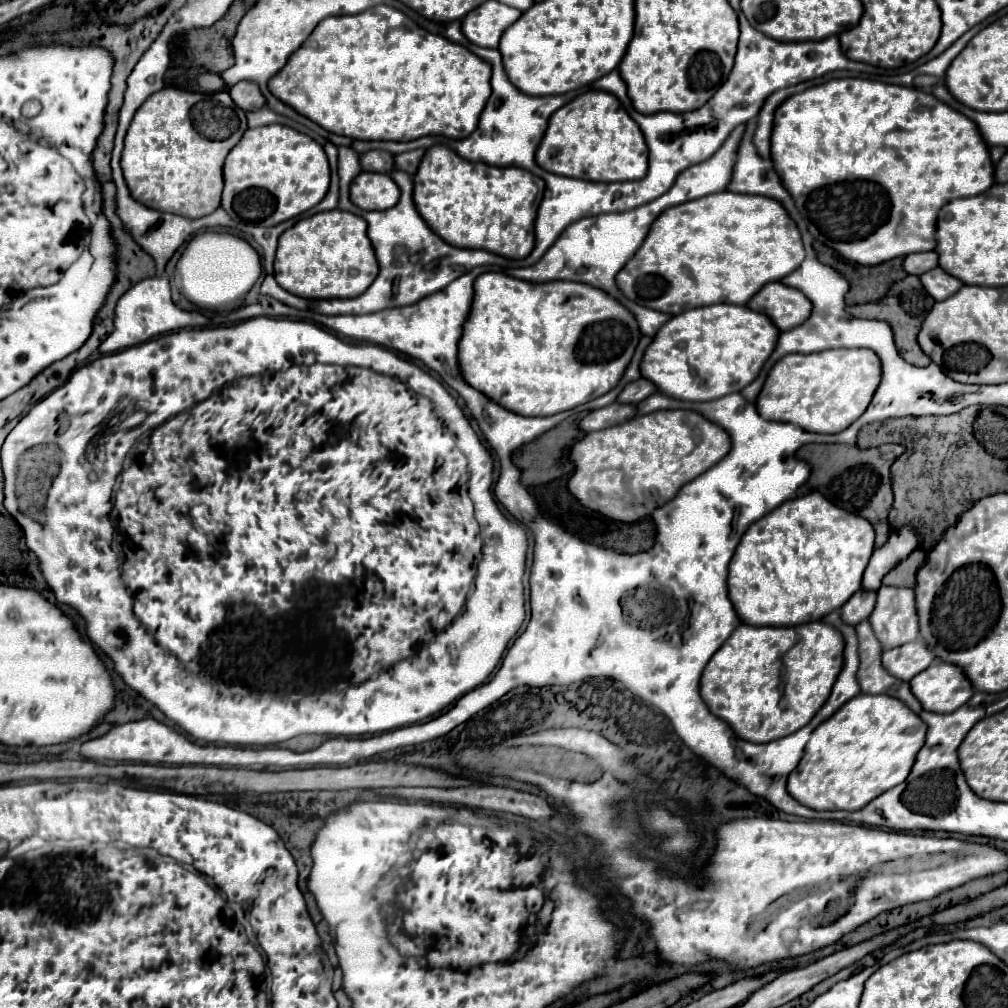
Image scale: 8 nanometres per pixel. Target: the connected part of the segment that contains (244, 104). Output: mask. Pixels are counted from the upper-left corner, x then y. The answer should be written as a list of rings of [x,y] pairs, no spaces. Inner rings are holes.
[[[242,80],[242,82],[234,84],[232,88],[228,88],[228,92],[230,92],[232,100],[236,102],[236,106],[240,106],[246,112],[258,110],[258,108],[262,108],[266,104],[258,84],[252,82],[252,80]]]

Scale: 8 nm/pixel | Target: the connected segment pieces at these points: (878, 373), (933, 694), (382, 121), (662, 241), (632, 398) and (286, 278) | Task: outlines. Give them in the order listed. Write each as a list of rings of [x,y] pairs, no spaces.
[[[824,350],[814,354],[788,354],[768,374],[756,400],[762,418],[792,422],[808,432],[836,434],[856,422],[868,408],[882,380],[882,364],[874,350]]]
[[[936,662],[910,682],[912,692],[928,712],[954,712],[974,696],[974,686],[956,664]]]
[[[378,4],[370,10],[364,10],[356,16],[330,16],[324,18],[316,30],[308,36],[308,40],[288,58],[286,66],[274,74],[268,82],[270,92],[280,98],[282,102],[290,104],[296,112],[304,114],[306,118],[314,120],[316,124],[320,124],[322,128],[326,128],[328,132],[334,134],[344,134],[350,138],[358,138],[358,140],[412,140],[412,138],[420,138],[420,136],[428,136],[428,134],[440,134],[440,136],[448,136],[448,138],[466,138],[468,134],[472,134],[478,126],[478,116],[490,96],[490,76],[492,76],[492,66],[478,58],[476,54],[472,54],[468,48],[450,42],[444,36],[432,34],[428,30],[424,30],[422,26],[418,26],[414,20],[410,20],[404,12],[386,6],[386,4]]]
[[[724,190],[664,210],[654,220],[640,250],[620,270],[616,282],[626,298],[652,310],[676,316],[688,310],[688,306],[696,308],[720,302],[744,306],[748,298],[752,298],[764,284],[782,280],[784,276],[792,274],[792,270],[802,264],[804,256],[806,252],[802,246],[800,230],[780,202],[768,196],[732,194]]]
[[[638,378],[630,384],[626,384],[626,388],[620,392],[618,402],[628,402],[628,404],[638,404],[642,400],[646,400],[648,396],[652,396],[656,392],[656,386],[646,380],[646,378]]]
[[[342,210],[318,212],[310,218],[302,218],[278,240],[274,276],[284,290],[302,298],[360,296],[378,276],[378,260],[366,236],[366,222]]]

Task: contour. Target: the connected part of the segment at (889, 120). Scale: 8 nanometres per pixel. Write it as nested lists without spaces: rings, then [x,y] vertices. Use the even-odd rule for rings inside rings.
[[[862,78],[830,80],[826,84],[812,86],[804,92],[790,96],[776,110],[776,122],[774,122],[774,132],[772,132],[772,160],[774,160],[776,172],[780,174],[784,186],[788,186],[788,192],[792,194],[796,208],[800,210],[802,218],[806,220],[810,234],[818,242],[834,248],[844,260],[848,260],[852,264],[862,264],[862,266],[876,266],[876,264],[888,262],[898,256],[934,250],[936,248],[936,220],[938,220],[940,208],[944,204],[948,204],[950,200],[976,196],[994,184],[994,164],[990,160],[988,144],[984,142],[978,126],[974,126],[974,122],[970,118],[952,110],[948,104],[944,104],[942,100],[938,100],[932,94],[912,90],[908,86],[894,86],[894,84],[862,80]],[[870,240],[874,240],[872,246],[866,244]]]

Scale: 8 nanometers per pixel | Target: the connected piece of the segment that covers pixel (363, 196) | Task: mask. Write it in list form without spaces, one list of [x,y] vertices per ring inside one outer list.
[[[360,172],[350,186],[350,200],[362,210],[388,210],[400,200],[400,188],[390,174]]]

